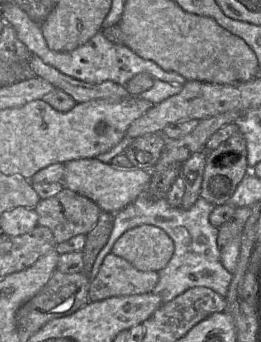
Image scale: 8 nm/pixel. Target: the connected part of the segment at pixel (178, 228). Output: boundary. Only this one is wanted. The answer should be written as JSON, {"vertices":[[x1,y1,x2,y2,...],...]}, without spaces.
{"vertices":[[145,195,114,214,112,232,106,245,97,255,89,274,89,283,96,277,104,258,111,252,115,242,128,230,140,225,153,225,161,228,174,242,174,253,168,264,160,271,159,281,152,293,161,297,163,304,193,287,208,287,226,297,233,274,220,262,220,249,217,245,218,228,211,225,209,216,215,206,199,197,194,205,184,210,172,207,166,198,149,200]]}

